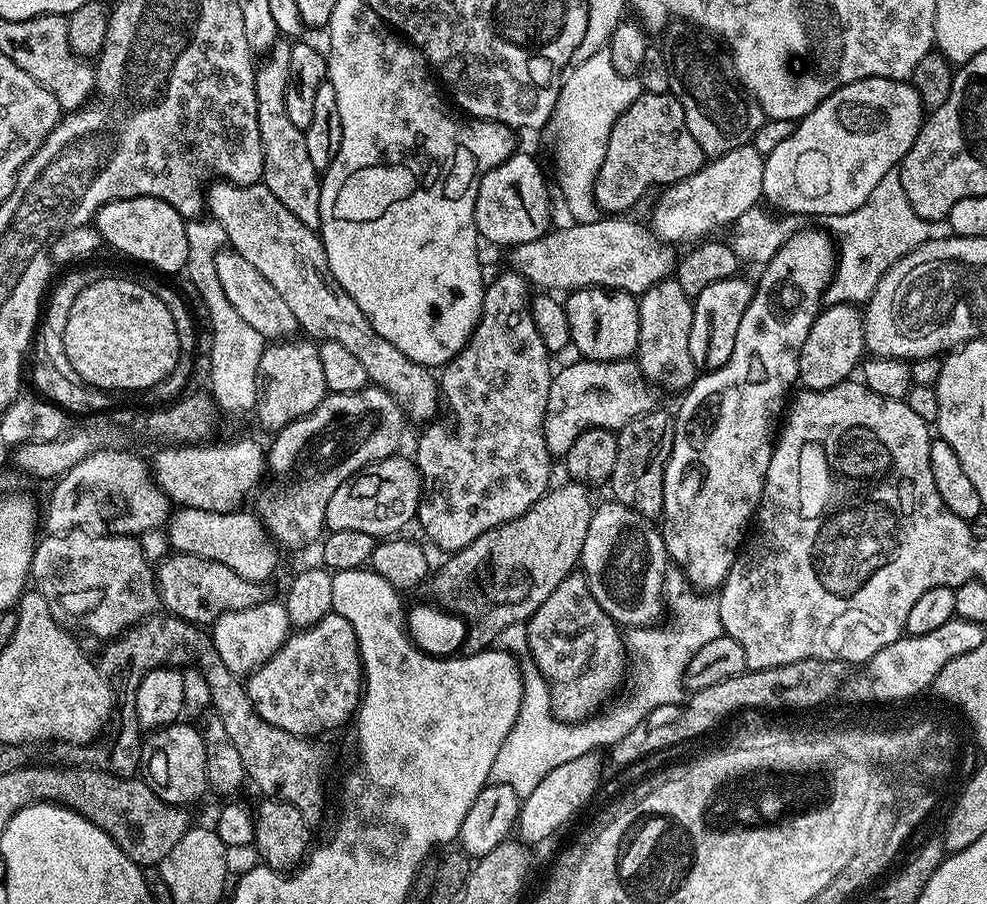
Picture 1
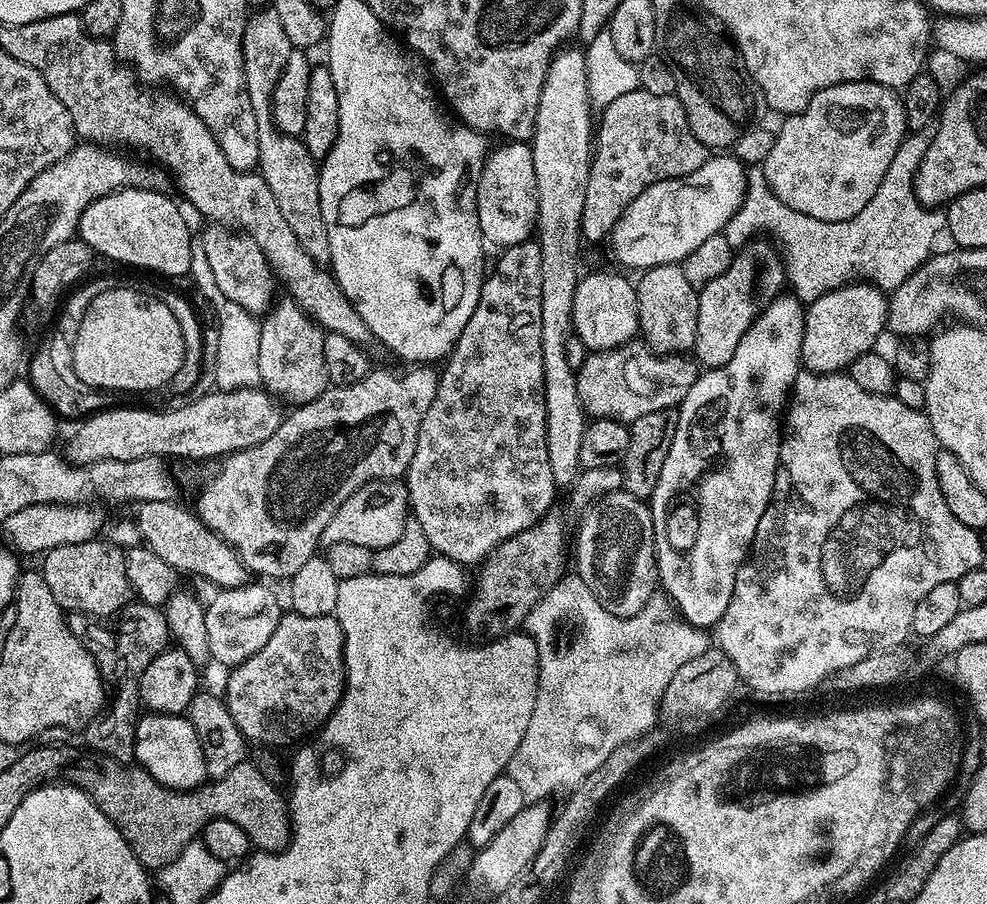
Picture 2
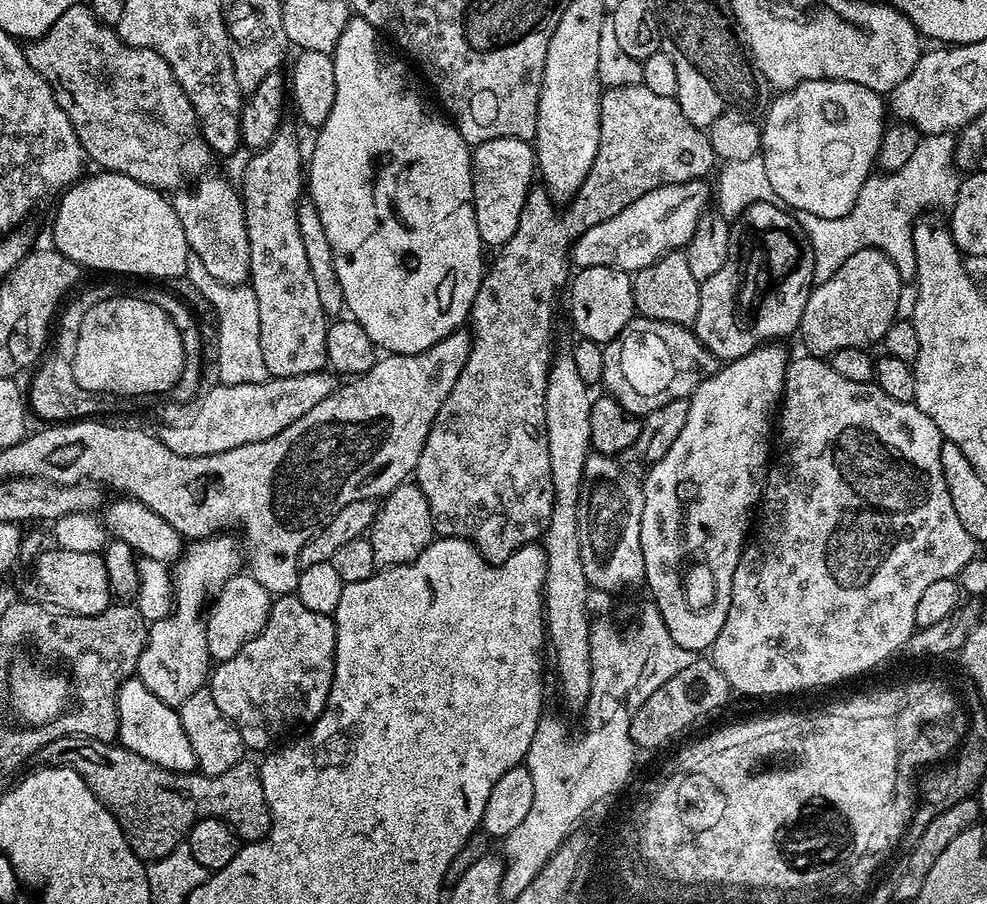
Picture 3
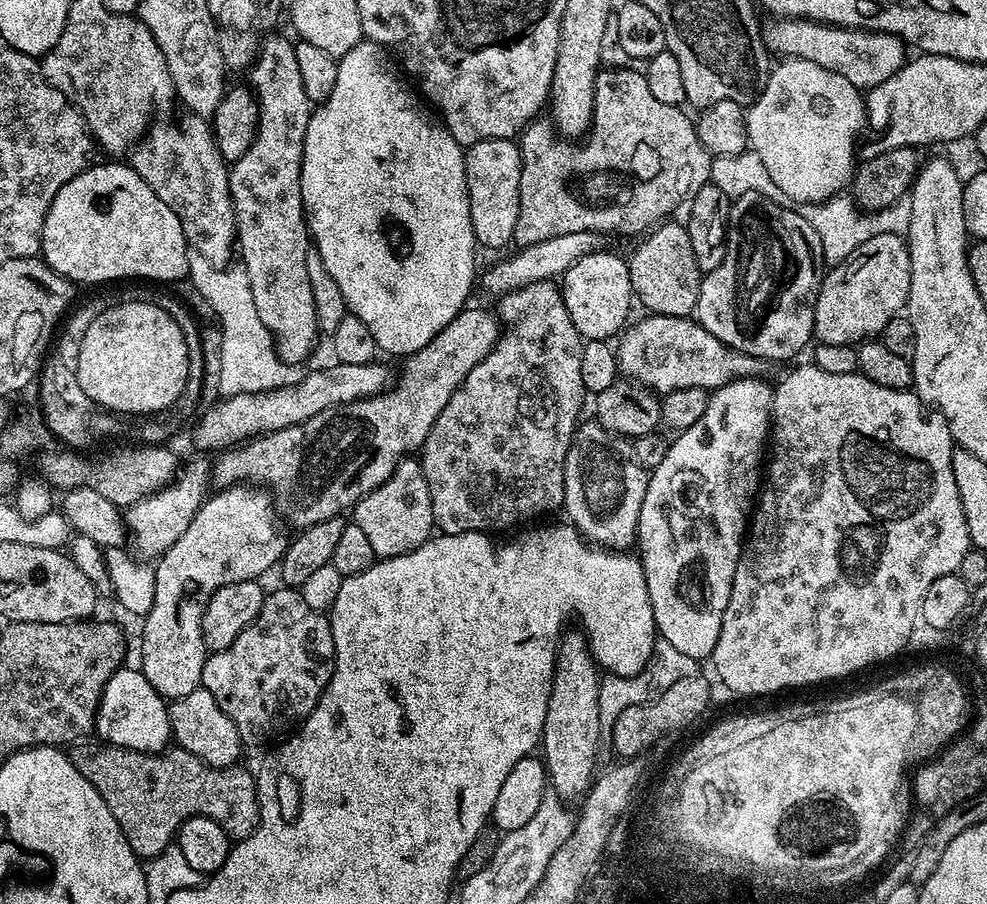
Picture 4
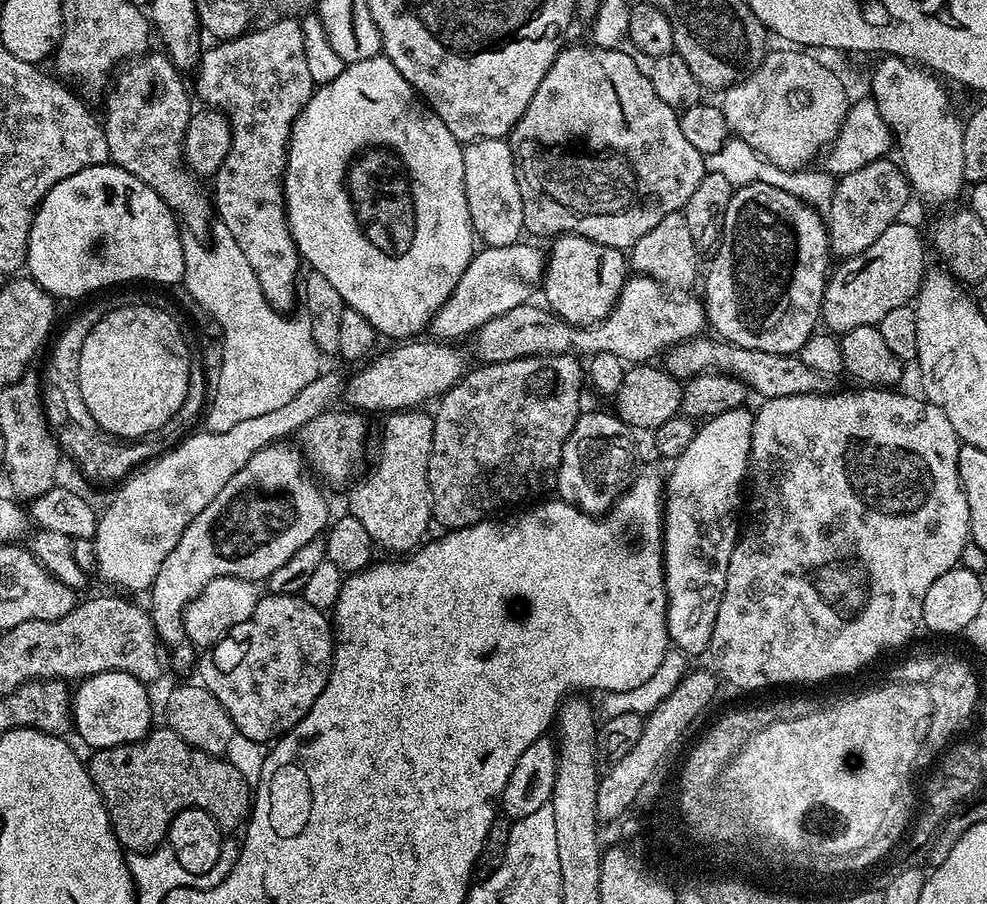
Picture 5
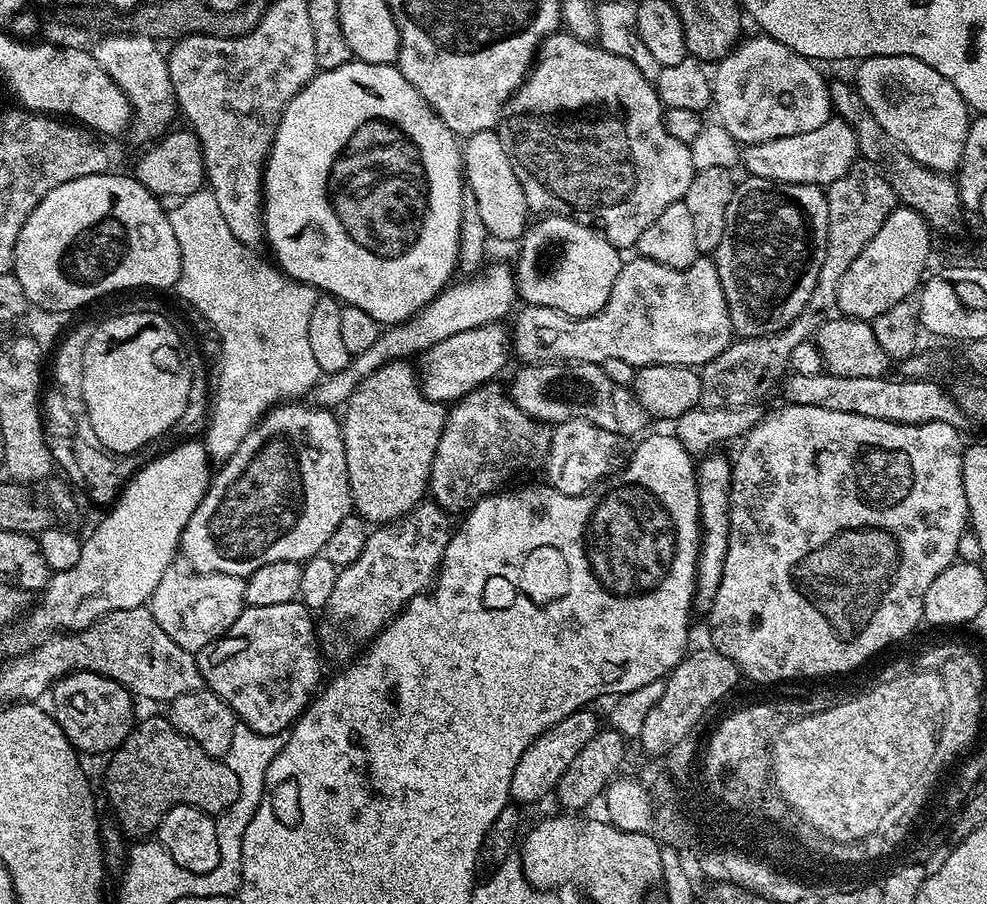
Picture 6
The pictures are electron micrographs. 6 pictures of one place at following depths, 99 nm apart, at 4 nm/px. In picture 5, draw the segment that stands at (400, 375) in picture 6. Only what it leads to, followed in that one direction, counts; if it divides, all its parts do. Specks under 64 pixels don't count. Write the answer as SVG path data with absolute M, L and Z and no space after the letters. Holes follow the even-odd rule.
M401 410L387 413L383 420L380 461L373 466L372 473L365 480L357 479L347 489L346 512L362 522L362 527L369 532L373 545L380 547L381 544L382 547L396 552L392 554L408 554L421 547L422 541L429 535L428 524L433 523L432 495L428 485L433 417L429 413L427 416L424 410Z

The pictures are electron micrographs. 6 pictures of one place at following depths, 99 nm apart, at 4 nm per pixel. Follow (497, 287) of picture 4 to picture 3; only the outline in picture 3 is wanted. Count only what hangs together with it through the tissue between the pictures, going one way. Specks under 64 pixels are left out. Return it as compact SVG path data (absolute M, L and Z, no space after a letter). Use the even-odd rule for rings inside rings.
M691 180L681 184L667 184L661 188L650 190L642 194L626 210L614 214L614 218L606 218L606 222L598 222L598 226L590 226L585 232L572 243L570 260L576 263L577 269L589 268L590 266L610 266L629 274L641 272L646 266L650 266L664 253L683 249L690 242L694 234L694 228L698 226L698 218L710 204L710 188L704 180Z

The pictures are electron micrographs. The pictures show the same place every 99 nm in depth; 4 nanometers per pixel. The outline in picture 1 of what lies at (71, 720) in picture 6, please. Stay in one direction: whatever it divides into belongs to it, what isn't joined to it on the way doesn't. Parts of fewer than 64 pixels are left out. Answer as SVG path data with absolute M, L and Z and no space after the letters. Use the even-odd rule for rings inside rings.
M177 722L167 724L147 733L142 744L146 759L142 764L143 779L152 787L158 798L167 804L192 806L203 792L209 791L206 778L206 750L202 742L202 731L192 724Z

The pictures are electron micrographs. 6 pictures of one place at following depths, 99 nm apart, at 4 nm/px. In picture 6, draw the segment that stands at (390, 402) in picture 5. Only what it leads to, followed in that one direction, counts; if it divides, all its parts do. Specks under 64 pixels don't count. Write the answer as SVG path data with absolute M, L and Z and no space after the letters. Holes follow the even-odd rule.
M497 322L474 330L462 330L462 334L453 334L426 349L418 360L420 391L424 396L448 406L474 389L493 383L496 375L507 366L508 356L510 360L510 332L504 326Z

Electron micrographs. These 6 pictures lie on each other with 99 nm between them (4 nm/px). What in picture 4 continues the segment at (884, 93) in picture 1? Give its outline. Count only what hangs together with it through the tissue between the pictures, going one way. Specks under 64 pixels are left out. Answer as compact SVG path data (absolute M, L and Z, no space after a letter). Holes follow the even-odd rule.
M784 58L779 63L769 71L759 96L747 105L748 143L751 151L762 158L762 166L774 178L774 186L789 201L796 200L792 202L797 205L820 204L849 187L858 164L858 141L866 128L866 100L861 89L846 82L842 74L818 66L818 62Z

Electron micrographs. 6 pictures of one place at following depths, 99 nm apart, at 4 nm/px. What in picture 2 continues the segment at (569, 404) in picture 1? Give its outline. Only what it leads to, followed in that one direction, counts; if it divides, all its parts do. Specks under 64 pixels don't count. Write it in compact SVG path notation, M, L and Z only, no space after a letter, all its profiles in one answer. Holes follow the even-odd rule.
M629 342L605 352L588 352L576 373L576 385L589 417L631 422L654 410L676 408L690 394L697 375L697 361L687 355L661 354L643 342Z

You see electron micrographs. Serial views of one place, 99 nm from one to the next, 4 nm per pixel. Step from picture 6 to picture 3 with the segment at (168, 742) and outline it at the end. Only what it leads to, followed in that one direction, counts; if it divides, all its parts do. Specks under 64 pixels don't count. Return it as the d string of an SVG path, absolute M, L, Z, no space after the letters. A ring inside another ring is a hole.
M63 736L54 738L47 746L40 748L38 757L41 765L49 768L72 768L90 786L92 793L110 810L110 814L118 822L118 826L124 832L126 842L130 850L139 860L151 862L170 854L177 846L185 843L188 832L200 820L214 818L229 825L241 841L251 842L260 840L272 829L270 810L266 802L266 794L262 790L260 781L260 769L254 763L242 762L226 774L217 776L203 776L200 771L171 772L154 762L146 762L142 754L134 754L130 750L121 748L119 743L107 744L98 740L87 740L84 736Z

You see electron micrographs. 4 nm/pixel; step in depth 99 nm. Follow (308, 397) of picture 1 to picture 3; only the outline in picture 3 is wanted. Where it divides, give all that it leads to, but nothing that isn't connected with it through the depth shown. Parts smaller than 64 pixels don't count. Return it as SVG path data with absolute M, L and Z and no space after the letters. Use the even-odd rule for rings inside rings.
M282 126L278 134L267 146L253 151L248 160L248 165L244 168L244 177L238 180L238 191L240 199L244 202L244 213L246 214L246 234L250 242L250 270L248 271L248 280L250 287L258 298L258 322L260 323L260 337L262 338L262 362L266 362L266 370L269 377L273 376L297 376L298 374L310 374L311 372L325 371L328 359L326 358L326 334L330 317L322 310L322 302L318 299L318 286L314 283L314 277L310 274L310 262L306 259L306 250L302 246L302 233L298 230L298 218L296 217L296 207L302 203L302 193L306 188L306 160L300 157L300 144L296 141L294 133L288 129L288 126Z

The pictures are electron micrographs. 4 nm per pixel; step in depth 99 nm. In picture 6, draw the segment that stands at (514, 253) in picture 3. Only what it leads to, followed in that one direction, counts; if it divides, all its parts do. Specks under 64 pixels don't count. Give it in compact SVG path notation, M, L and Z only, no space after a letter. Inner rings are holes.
M557 30L541 42L531 72L524 80L524 85L506 102L494 131L500 136L502 146L506 146L506 154L512 152L510 160L516 160L516 152L520 152L520 172L514 172L514 175L518 182L522 182L522 194L526 194L529 213L569 216L571 220L592 225L614 247L632 250L635 249L638 238L642 238L643 232L657 220L662 210L666 210L666 206L674 206L683 201L686 190L690 190L690 182L697 174L691 147L667 132L667 126L664 125L665 111L666 108L656 93L655 83L644 76L633 60L607 52L599 43L579 40L567 30ZM496 382L484 384L447 409L448 420L444 423L442 438L438 438L438 450L428 475L428 492L434 503L449 514L466 514L482 497L507 489L511 480L539 468L541 471L548 463L552 428L524 413L498 385Z

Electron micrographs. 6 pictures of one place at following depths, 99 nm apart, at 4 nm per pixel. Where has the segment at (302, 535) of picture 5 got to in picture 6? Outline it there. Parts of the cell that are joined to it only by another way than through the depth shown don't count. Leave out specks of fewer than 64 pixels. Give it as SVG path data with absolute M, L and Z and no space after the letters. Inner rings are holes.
M285 402L276 405L275 408L271 408L254 425L252 432L246 434L242 446L238 446L238 450L234 450L234 454L230 459L223 461L221 468L224 469L221 472L219 469L213 475L212 483L208 486L208 493L204 495L198 510L194 510L190 522L186 522L186 530L180 535L179 551L182 553L183 559L196 572L221 572L222 574L246 578L251 572L258 570L258 566L266 566L270 562L290 562L291 560L303 562L312 556L319 556L323 553L326 542L330 538L330 534L334 534L334 529L337 528L338 522L342 522L342 518L346 518L353 511L352 491L348 481L346 454L344 453L344 433L341 421L337 417L335 420L332 416L335 415L327 408L315 406L307 408L304 402Z

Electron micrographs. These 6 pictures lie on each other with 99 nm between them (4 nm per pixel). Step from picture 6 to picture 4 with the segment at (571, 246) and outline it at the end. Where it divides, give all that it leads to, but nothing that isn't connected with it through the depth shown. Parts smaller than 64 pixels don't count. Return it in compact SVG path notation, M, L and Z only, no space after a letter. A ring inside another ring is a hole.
M608 251L591 252L578 258L578 262L574 262L574 266L570 266L562 277L564 305L570 314L570 322L574 322L584 340L611 341L630 320L628 311L634 305L634 297L628 261L623 255L615 256Z

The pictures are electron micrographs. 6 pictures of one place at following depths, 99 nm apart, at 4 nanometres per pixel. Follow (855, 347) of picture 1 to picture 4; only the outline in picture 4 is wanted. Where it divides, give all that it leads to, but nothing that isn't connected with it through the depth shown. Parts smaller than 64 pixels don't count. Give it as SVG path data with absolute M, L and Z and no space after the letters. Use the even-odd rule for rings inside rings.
M891 231L872 236L825 275L814 305L814 336L819 343L859 346L865 340L879 337L886 322L905 311L910 294L910 254L905 237L896 235Z

